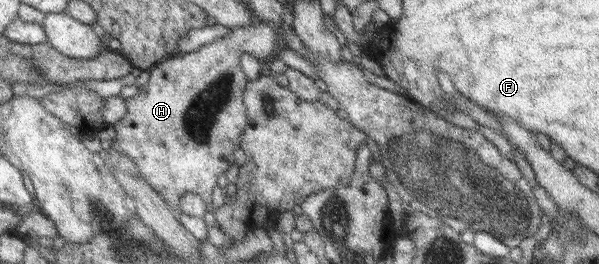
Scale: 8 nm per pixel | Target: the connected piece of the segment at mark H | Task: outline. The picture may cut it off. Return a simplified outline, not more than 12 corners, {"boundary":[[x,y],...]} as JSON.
{"boundary":[[274,25],[167,58],[111,147],[170,207],[236,167],[248,79]]}

